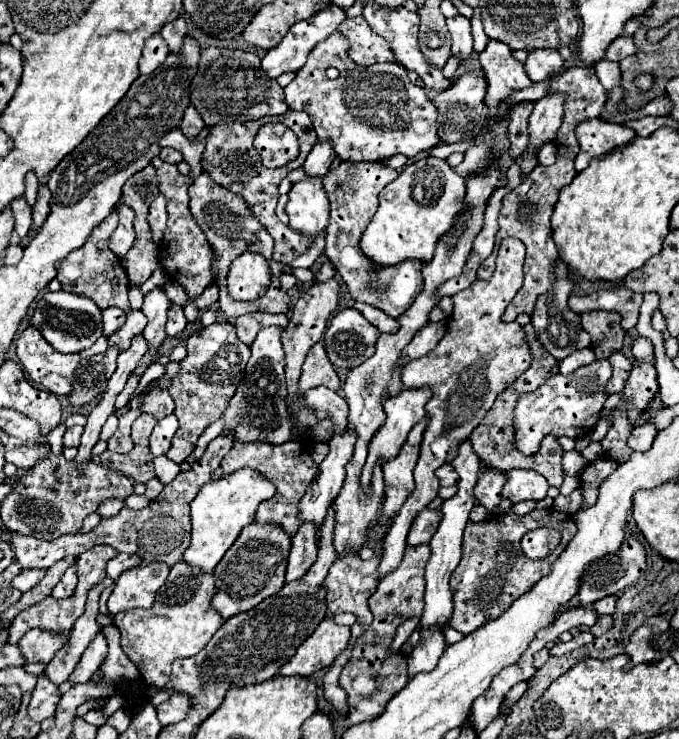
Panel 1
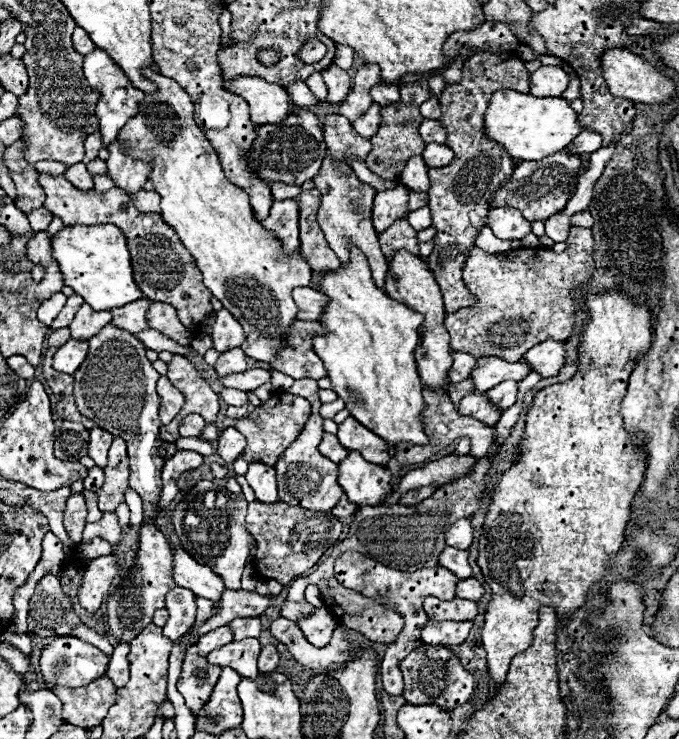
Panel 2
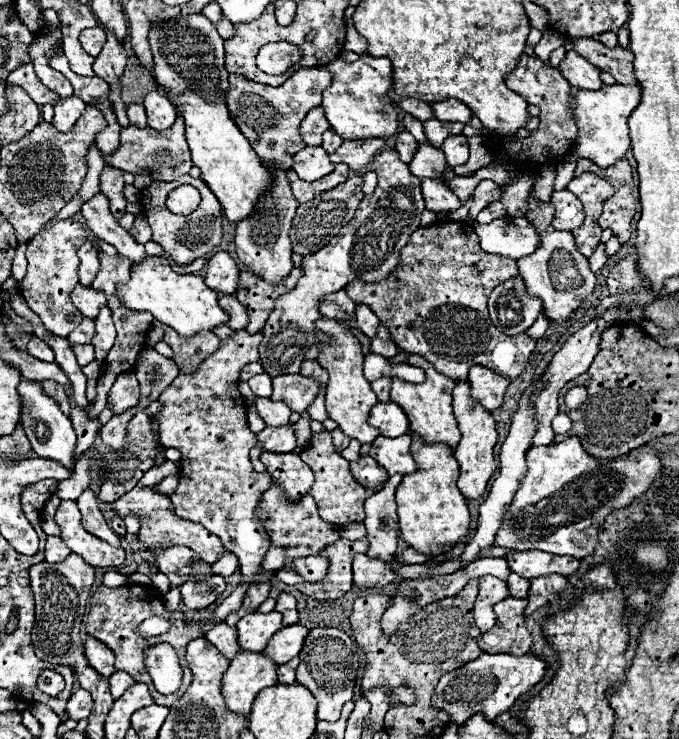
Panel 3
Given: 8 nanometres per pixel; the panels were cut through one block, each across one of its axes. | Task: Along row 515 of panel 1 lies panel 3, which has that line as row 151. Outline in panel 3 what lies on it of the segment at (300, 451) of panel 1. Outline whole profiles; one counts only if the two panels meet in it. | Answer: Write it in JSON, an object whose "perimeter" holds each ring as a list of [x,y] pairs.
{"perimeter":[[[300,68],[280,86],[268,86],[252,82],[240,74],[228,74],[230,88],[226,92],[226,104],[232,120],[248,136],[250,144],[264,162],[274,164],[276,168],[292,168],[292,156],[300,152],[306,144],[300,138],[300,124],[310,112],[310,108],[320,106],[322,92],[330,84],[326,68]]]}

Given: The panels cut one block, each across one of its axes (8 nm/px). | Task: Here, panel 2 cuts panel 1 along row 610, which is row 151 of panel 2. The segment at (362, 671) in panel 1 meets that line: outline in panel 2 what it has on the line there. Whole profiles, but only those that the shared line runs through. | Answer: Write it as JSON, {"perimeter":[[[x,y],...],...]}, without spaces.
{"perimeter":[[[420,80],[416,84],[410,86],[402,86],[402,96],[400,96],[400,104],[392,104],[392,108],[382,108],[382,122],[380,128],[376,132],[376,136],[372,136],[372,152],[366,158],[366,166],[370,168],[370,172],[374,172],[376,176],[380,176],[382,180],[398,180],[400,172],[404,170],[408,156],[416,156],[424,152],[424,140],[418,134],[418,128],[422,124],[422,116],[420,116],[420,104],[426,102],[430,98],[430,90],[428,90],[428,82]]]}

